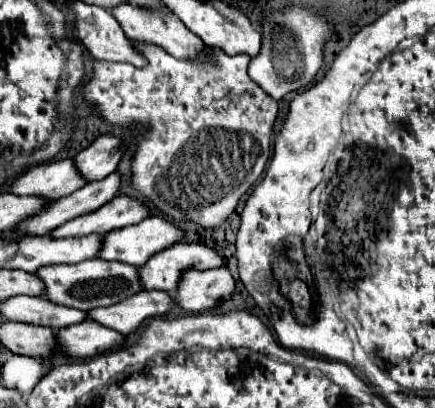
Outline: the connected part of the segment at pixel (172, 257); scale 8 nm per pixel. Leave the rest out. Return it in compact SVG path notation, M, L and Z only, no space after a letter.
M180 242L152 256L140 268L140 278L146 290L164 290L174 294L182 272L220 266L224 266L224 258L214 248L202 242Z

